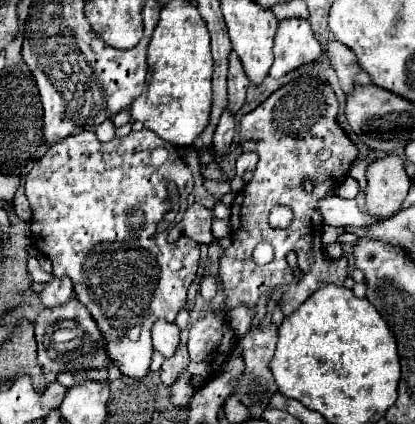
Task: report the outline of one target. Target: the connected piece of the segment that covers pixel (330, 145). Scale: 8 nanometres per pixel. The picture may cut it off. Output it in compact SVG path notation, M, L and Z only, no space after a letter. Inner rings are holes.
M302 78L282 86L256 110L240 118L240 146L244 152L256 152L260 160L252 180L240 194L236 194L230 206L234 242L220 258L220 282L228 308L248 304L256 312L258 298L272 288L280 298L270 300L270 304L278 304L286 316L292 314L314 290L328 284L344 284L348 276L346 258L328 260L324 256L324 224L316 210L316 202L340 186L348 168L358 158L358 148L336 122L338 110L338 98L330 86L314 78ZM322 150L330 150L328 160L318 158ZM306 180L314 184L312 194L306 194L304 190ZM274 206L290 206L294 212L288 228L270 226L268 214ZM260 242L270 242L274 246L274 260L266 266L258 266L252 258L252 252ZM296 268L302 272L302 280L294 278Z

